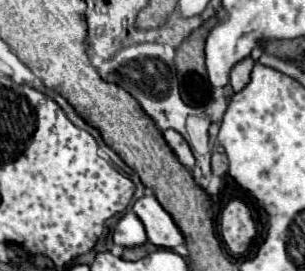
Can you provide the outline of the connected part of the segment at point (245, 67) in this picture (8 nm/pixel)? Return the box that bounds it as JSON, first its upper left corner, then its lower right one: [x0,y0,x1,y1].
[231,57,255,91]

